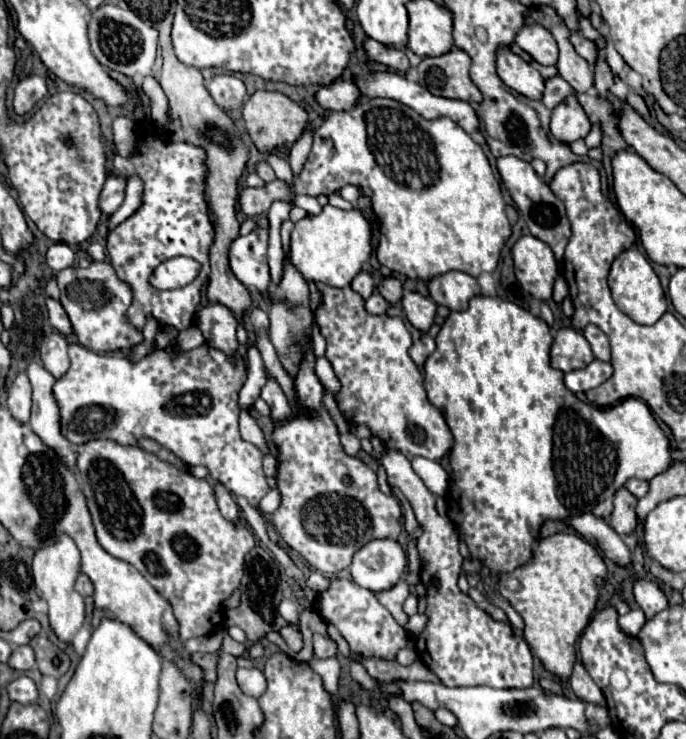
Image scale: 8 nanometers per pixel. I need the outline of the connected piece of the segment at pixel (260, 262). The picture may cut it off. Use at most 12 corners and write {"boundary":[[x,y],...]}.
{"boundary":[[257,226],[231,244],[239,282],[269,302],[267,228]]}

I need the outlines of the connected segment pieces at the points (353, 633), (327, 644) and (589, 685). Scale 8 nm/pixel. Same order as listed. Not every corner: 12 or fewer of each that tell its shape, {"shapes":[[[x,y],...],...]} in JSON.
{"shapes":[[[339,578],[319,594],[361,658],[393,660],[405,630],[373,592]],[[313,634],[315,656],[337,656],[335,640]],[[581,662],[569,682],[577,698],[605,706],[605,696]]]}

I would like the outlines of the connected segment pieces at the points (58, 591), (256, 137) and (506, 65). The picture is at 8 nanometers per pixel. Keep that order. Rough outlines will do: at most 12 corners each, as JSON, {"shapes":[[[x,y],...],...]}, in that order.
{"shapes":[[[69,536],[33,558],[39,598],[65,644],[85,620],[73,584],[79,550]],[[281,92],[243,104],[257,150],[271,154],[301,138],[307,112]],[[509,46],[497,50],[497,74],[511,90],[541,98],[541,74]]]}

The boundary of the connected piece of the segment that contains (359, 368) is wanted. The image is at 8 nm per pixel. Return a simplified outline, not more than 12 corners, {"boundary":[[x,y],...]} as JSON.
{"boundary":[[347,288],[317,324],[349,424],[407,458],[453,448],[401,318]]}

